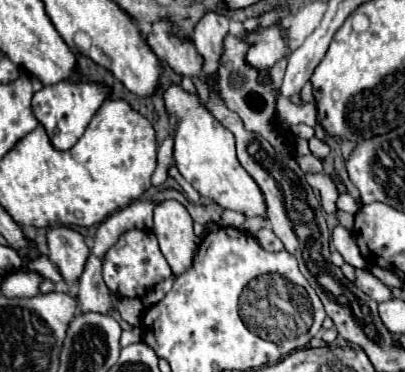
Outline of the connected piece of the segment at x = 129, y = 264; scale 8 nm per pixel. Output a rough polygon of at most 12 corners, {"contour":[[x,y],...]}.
{"contour":[[125,231],[103,255],[103,281],[143,297],[171,277],[153,231]]}

